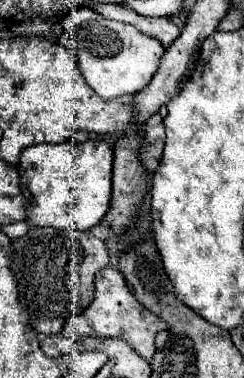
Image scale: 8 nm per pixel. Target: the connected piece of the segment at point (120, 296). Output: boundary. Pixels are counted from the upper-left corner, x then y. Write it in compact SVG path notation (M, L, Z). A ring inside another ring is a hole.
M104 268L96 274L96 290L94 290L94 300L92 304L78 316L70 318L68 324L64 326L62 334L64 336L114 336L114 338L124 338L132 344L132 348L144 356L146 360L152 360L156 346L154 346L154 338L160 330L168 330L168 324L164 324L162 318L158 318L156 314L148 312L132 294L130 286L126 284L124 276L116 270L116 268Z

